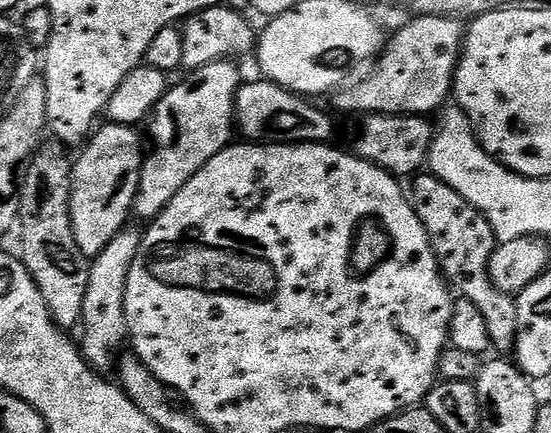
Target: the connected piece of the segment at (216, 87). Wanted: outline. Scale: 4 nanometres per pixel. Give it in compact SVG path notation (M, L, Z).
M221 60L203 68L193 69L188 83L177 86L176 89L167 88L162 100L154 107L148 120L148 155L143 159L138 193L134 196L132 212L135 217L139 216L140 219L146 220L145 222L153 222L166 209L168 202L172 202L172 198L176 198L176 194L184 190L186 183L231 143L230 135L235 135L236 132L234 99L238 96L238 89L244 80L236 65L234 60Z

